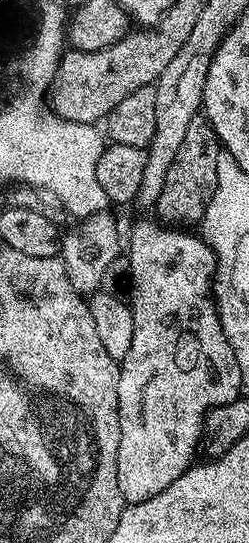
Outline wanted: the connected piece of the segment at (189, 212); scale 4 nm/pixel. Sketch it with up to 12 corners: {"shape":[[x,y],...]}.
{"shape":[[202,115],[184,131],[156,213],[201,222],[216,191],[218,136]]}

